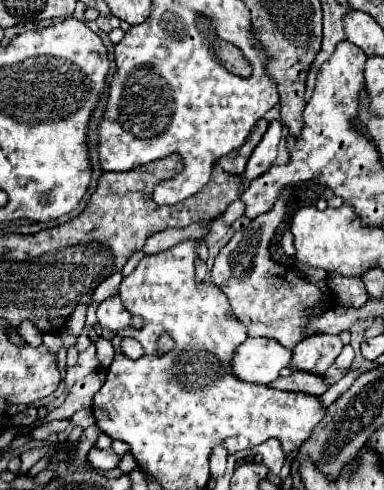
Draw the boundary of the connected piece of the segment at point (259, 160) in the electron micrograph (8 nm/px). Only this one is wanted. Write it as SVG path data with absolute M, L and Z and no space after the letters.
M270 121L268 131L264 133L262 141L258 143L258 147L254 149L254 153L248 159L246 171L244 171L244 179L252 181L254 177L260 177L262 173L266 173L266 169L270 169L270 165L276 159L276 147L282 139L282 123L280 121Z

